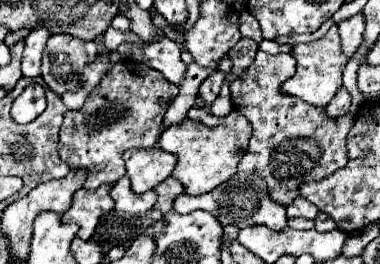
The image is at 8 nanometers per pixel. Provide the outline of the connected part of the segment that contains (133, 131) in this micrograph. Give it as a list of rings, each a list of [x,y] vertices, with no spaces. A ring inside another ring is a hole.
[[[121,60],[113,64],[87,96],[81,110],[65,114],[61,126],[59,154],[71,168],[87,168],[87,190],[117,182],[125,176],[123,152],[129,148],[151,148],[159,138],[159,126],[179,88],[163,78],[161,72],[143,64]],[[97,104],[97,106],[93,106]]]

